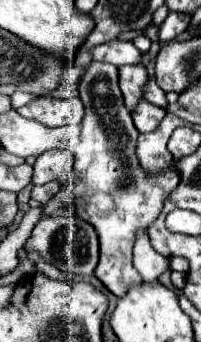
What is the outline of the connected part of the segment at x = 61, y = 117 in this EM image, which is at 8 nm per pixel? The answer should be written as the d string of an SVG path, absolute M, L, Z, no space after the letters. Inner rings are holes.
M37 97L31 103L19 107L17 111L19 111L19 115L45 123L49 127L79 125L83 119L83 103L79 97L75 97L75 99Z

